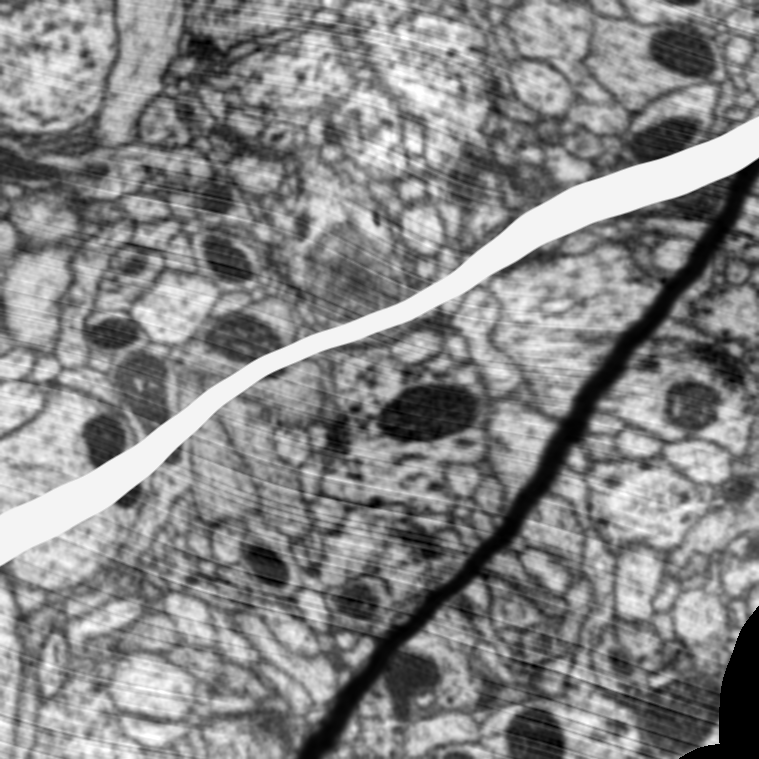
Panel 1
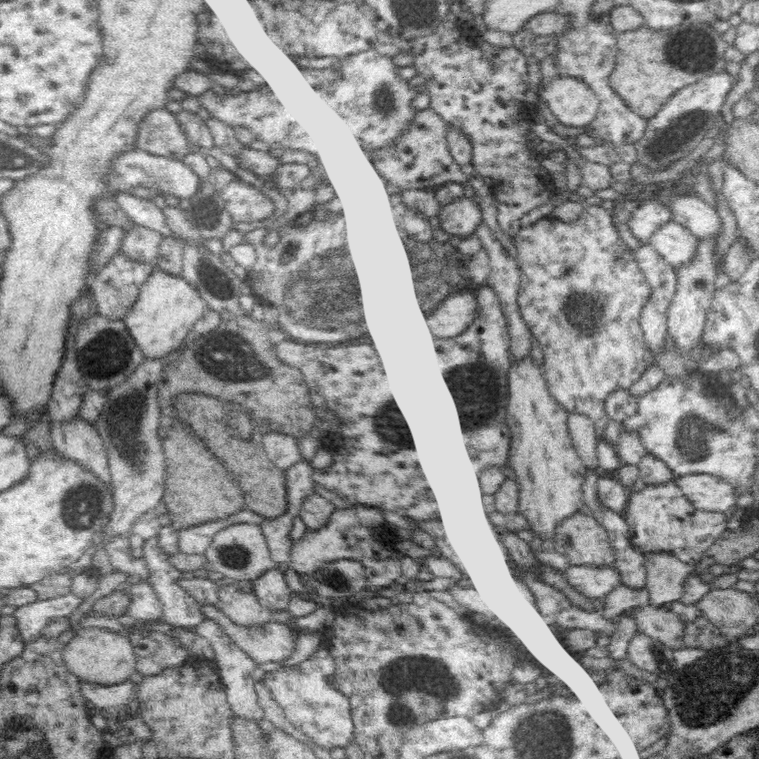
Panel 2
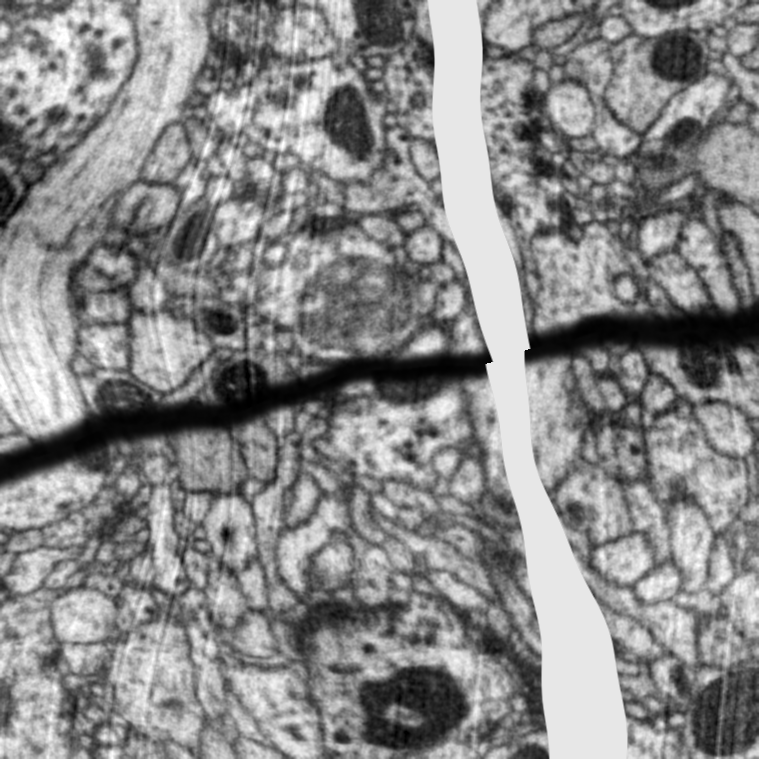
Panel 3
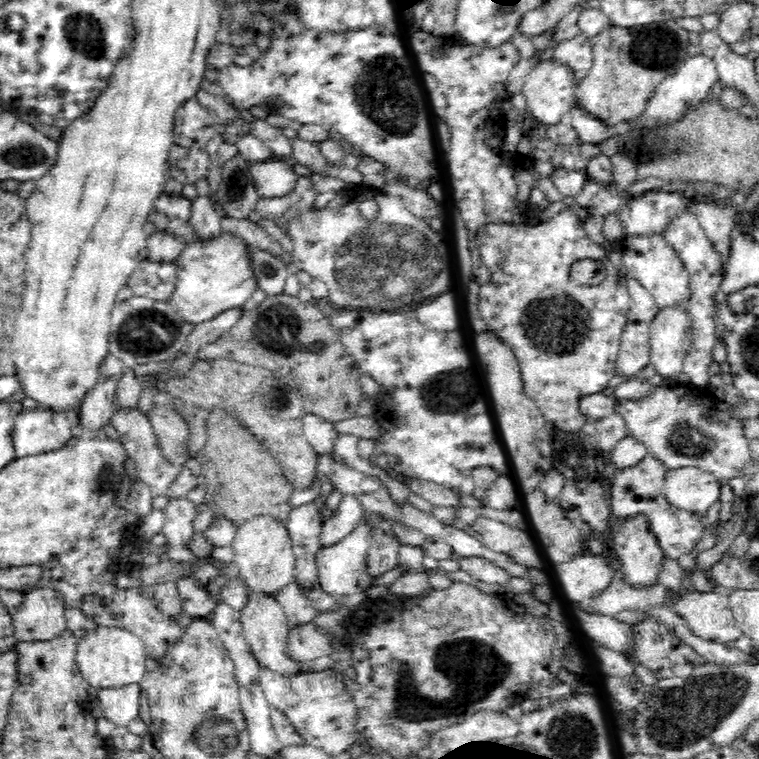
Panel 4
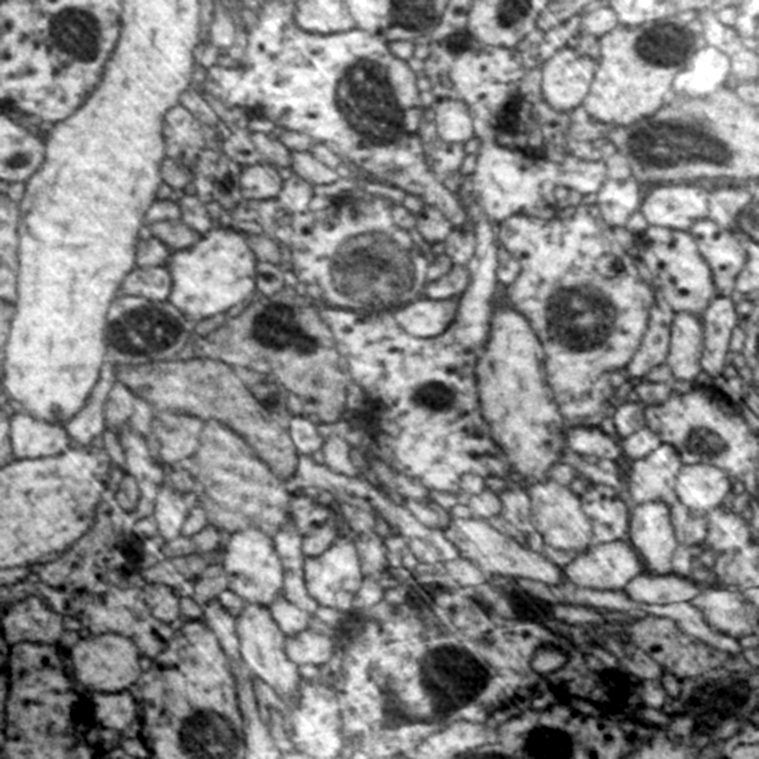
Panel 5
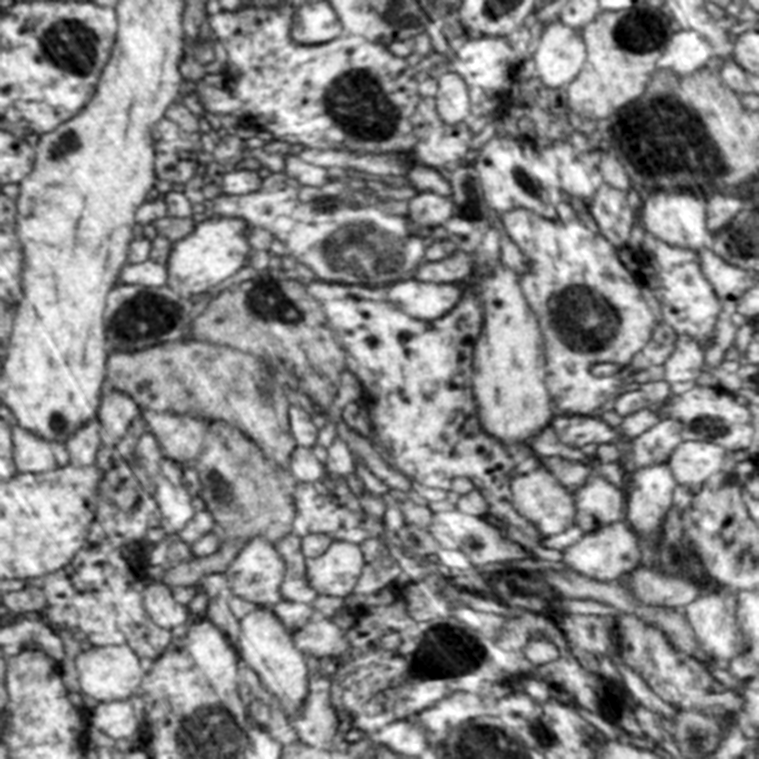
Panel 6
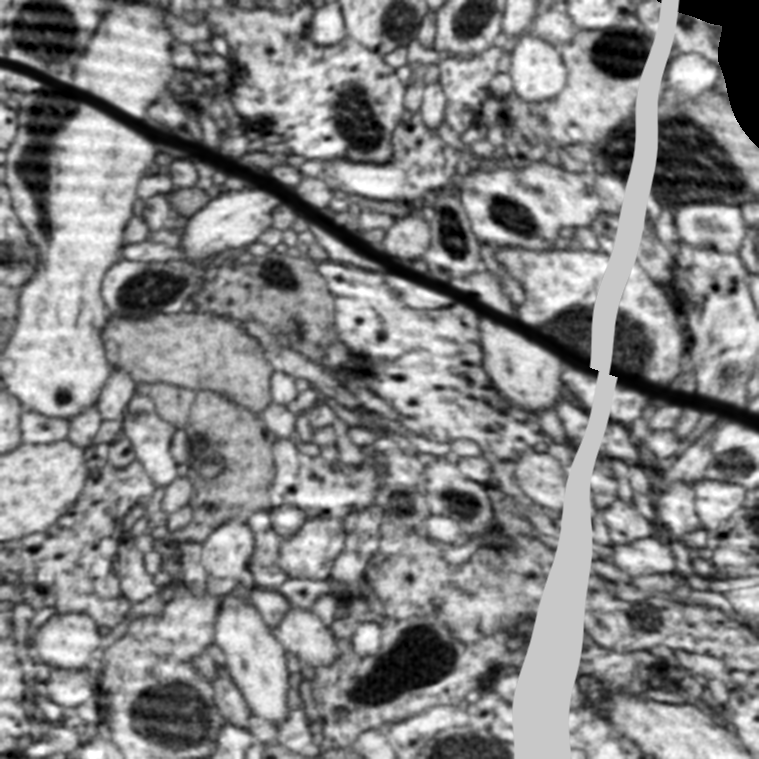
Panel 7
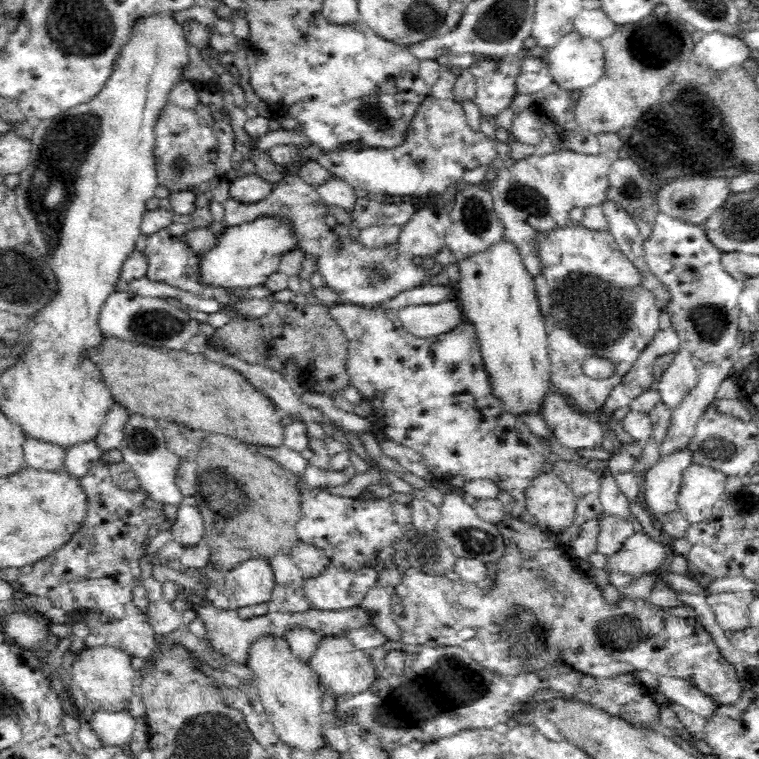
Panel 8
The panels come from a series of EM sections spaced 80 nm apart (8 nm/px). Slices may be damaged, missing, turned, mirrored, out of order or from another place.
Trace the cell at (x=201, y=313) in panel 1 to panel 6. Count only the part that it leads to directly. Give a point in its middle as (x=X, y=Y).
(x=213, y=252)

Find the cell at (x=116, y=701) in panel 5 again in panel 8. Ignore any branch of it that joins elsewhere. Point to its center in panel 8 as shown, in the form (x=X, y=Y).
(x=115, y=729)

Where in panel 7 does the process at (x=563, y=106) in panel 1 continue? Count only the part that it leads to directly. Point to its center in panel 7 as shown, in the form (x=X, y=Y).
(x=537, y=70)

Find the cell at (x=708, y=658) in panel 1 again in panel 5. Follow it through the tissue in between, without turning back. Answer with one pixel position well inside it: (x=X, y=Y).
(x=725, y=611)

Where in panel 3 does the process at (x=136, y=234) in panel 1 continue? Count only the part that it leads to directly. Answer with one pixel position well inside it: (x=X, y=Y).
(x=113, y=307)

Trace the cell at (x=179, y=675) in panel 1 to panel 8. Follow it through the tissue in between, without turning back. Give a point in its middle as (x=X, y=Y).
(x=104, y=673)

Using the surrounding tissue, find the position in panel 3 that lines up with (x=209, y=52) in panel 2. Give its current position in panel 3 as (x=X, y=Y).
(x=219, y=50)

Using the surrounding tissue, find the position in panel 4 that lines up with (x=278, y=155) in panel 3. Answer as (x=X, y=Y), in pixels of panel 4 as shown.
(x=308, y=124)

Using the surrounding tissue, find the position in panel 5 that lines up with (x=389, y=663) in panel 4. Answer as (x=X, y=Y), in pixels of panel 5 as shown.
(x=373, y=668)

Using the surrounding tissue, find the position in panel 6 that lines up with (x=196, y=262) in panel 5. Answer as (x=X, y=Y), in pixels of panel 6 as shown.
(x=185, y=249)

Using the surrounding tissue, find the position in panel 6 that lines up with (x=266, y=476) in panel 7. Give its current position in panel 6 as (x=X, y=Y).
(x=291, y=510)

